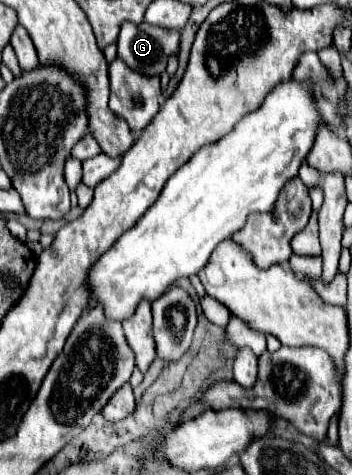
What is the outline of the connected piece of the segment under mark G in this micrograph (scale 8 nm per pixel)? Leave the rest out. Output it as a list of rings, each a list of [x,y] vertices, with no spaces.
[[[124,24],[118,38],[118,56],[128,68],[146,74],[160,76],[166,70],[168,58],[180,54],[180,32],[160,26],[132,26]]]

